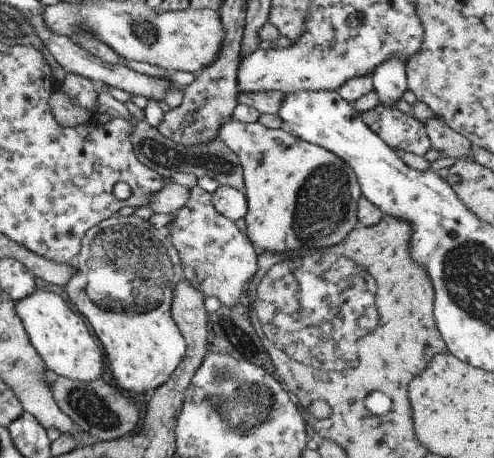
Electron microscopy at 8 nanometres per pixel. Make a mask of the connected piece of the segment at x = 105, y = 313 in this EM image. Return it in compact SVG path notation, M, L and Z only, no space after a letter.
M135 214L130 216L118 215L118 217L111 216L85 232L83 239L81 239L81 251L79 251L79 255L77 255L77 264L73 269L77 269L77 273L67 281L64 291L71 300L70 303L73 303L73 307L87 318L91 327L93 327L93 333L95 333L99 341L101 341L101 345L103 345L102 351L105 359L107 359L107 365L109 365L109 371L111 371L114 384L131 397L134 395L145 395L145 393L149 393L149 391L161 387L161 385L169 379L169 375L177 369L177 365L181 363L186 349L186 343L182 333L179 331L171 315L173 288L176 283L184 280L184 271L182 269L180 255L173 243L171 243L170 228L162 227L161 229L156 229L148 220L137 217Z

